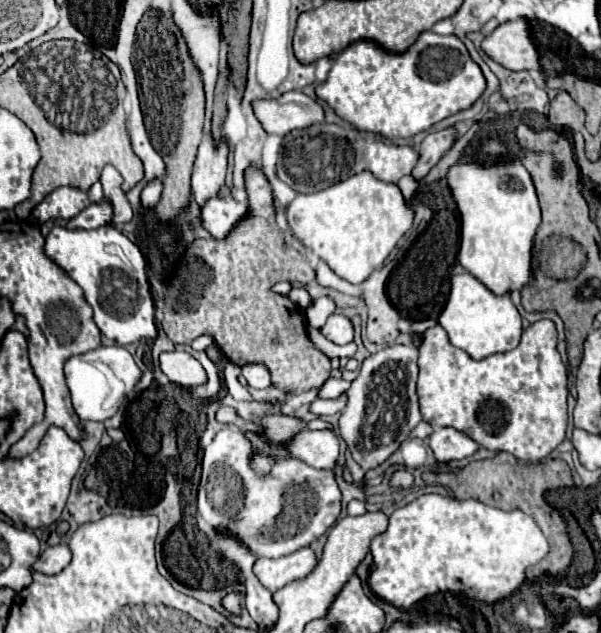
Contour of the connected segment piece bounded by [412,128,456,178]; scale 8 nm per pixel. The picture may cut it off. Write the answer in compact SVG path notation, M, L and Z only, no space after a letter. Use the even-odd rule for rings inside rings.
M446 128L446 130L440 130L440 132L428 134L418 146L420 160L418 160L412 176L414 178L426 176L442 160L442 156L452 148L454 140L456 140L456 128Z

